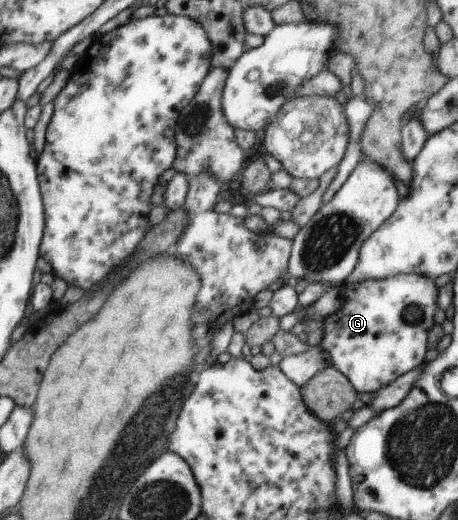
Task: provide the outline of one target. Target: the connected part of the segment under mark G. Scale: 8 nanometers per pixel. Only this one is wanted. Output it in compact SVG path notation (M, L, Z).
M397 274L383 280L363 280L341 288L341 295L341 308L321 322L321 347L330 353L330 364L347 376L357 393L381 390L423 362L427 330L433 326L433 314L437 310L437 288L427 274Z

